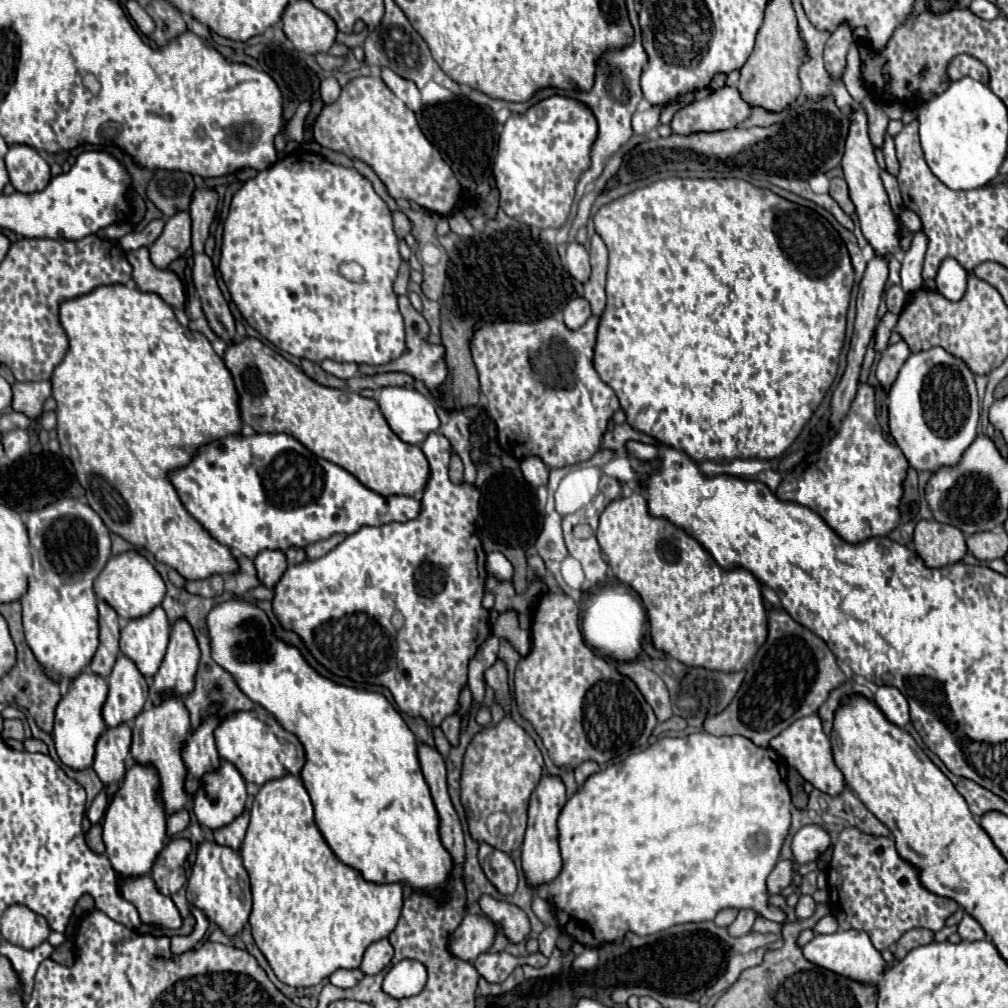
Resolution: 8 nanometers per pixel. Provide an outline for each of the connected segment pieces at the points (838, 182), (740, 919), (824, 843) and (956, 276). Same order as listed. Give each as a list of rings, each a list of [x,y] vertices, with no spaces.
[[[833,178],[831,180],[831,188],[829,188],[829,196],[841,206],[841,210],[845,214],[853,214],[855,212],[855,206],[849,198],[849,192],[847,192],[847,182],[843,178]]]
[[[751,908],[739,910],[735,922],[729,926],[729,934],[747,934],[751,930],[755,918],[757,918],[757,912],[755,910],[751,910]]]
[[[803,826],[791,842],[793,860],[797,864],[807,864],[817,860],[819,854],[823,854],[831,844],[831,836],[823,826]]]
[[[945,258],[937,270],[935,276],[937,282],[937,290],[949,298],[949,300],[959,300],[965,292],[967,286],[967,272],[963,270],[963,266],[955,260],[955,258]]]

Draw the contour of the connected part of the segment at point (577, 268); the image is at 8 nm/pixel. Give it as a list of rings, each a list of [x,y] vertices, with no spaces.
[[[571,242],[567,244],[567,258],[565,258],[567,270],[571,272],[571,276],[579,282],[585,282],[591,274],[591,266],[589,266],[589,252],[585,250],[583,244],[579,242]]]

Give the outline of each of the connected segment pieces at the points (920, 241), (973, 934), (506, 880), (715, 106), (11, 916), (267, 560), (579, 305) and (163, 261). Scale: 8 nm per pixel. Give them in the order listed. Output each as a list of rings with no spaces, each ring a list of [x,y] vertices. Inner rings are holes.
[[[919,230],[913,236],[909,252],[905,252],[903,266],[901,266],[901,286],[907,294],[911,294],[911,292],[915,292],[917,288],[923,286],[921,266],[923,266],[923,258],[925,258],[925,252],[927,252],[927,244],[929,244],[929,240],[927,240],[925,232]]]
[[[965,914],[963,920],[959,922],[959,936],[963,940],[983,940],[985,932],[983,932],[983,928],[979,926],[979,922],[975,918]]]
[[[485,842],[479,844],[479,864],[485,872],[485,876],[491,880],[491,884],[501,894],[513,894],[517,888],[517,868],[511,860],[511,856],[503,850],[497,850]]]
[[[723,86],[719,92],[711,94],[705,100],[693,102],[679,110],[671,122],[675,134],[687,136],[693,132],[719,132],[739,126],[751,114],[735,86]]]
[[[13,904],[1,916],[1,934],[7,942],[21,946],[25,950],[33,950],[41,942],[47,940],[51,928],[47,920],[27,906]]]
[[[263,550],[257,554],[255,558],[255,568],[257,568],[257,578],[263,586],[267,586],[269,590],[275,588],[275,584],[281,580],[285,568],[287,568],[287,562],[285,562],[285,554],[275,550]]]
[[[583,296],[573,298],[573,300],[565,306],[565,310],[563,310],[563,320],[565,320],[565,324],[567,324],[571,330],[583,326],[589,316],[591,316],[591,306],[589,306],[589,302],[587,302]]]
[[[177,212],[165,224],[161,236],[151,244],[151,260],[157,268],[167,268],[191,246],[191,216],[189,212]]]

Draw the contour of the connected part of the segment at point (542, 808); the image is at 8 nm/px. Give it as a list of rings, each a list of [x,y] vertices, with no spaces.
[[[545,774],[539,780],[539,784],[535,786],[535,790],[531,792],[529,810],[527,810],[527,816],[529,816],[527,832],[525,832],[525,840],[521,846],[523,870],[525,870],[531,886],[551,882],[561,870],[561,856],[559,856],[559,846],[557,846],[557,816],[559,816],[559,810],[563,808],[565,800],[567,800],[565,784],[563,784],[561,776],[553,776],[553,774]]]

